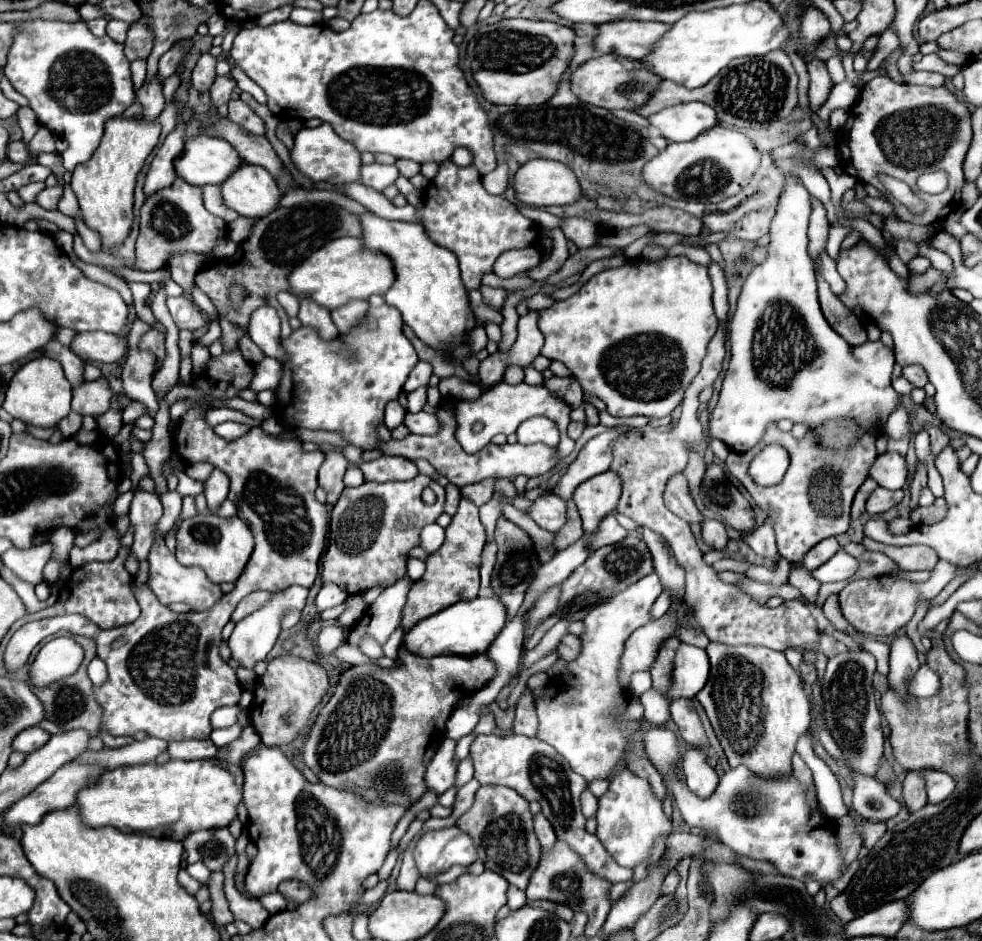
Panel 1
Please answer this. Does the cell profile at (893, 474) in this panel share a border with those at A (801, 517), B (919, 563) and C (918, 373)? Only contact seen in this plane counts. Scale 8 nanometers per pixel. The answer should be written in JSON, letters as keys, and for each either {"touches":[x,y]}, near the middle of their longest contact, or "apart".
{"A":{"touches":[871,465]},"B":"apart","C":"apart"}

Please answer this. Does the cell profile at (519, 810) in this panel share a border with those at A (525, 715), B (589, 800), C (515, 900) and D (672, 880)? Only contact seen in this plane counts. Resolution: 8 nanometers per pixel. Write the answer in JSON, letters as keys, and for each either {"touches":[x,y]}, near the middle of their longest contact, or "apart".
{"A":"apart","B":"apart","C":{"touches":[516,887]},"D":"apart"}

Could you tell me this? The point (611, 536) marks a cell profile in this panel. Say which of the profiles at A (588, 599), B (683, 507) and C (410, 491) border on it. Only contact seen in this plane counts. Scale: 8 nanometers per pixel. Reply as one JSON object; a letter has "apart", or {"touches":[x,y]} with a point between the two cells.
{"A":{"touches":[610,544]},"B":"apart","C":"apart"}

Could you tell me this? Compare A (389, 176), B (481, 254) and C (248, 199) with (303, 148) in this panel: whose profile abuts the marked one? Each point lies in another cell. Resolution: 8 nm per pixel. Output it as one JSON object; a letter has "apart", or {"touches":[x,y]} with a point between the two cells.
{"A":{"touches":[359,172]},"B":{"touches":[348,183]},"C":"apart"}

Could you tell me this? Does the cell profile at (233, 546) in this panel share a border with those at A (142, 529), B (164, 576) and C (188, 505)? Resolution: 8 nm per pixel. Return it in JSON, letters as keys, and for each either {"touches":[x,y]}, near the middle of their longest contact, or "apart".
{"A":"apart","B":{"touches":[195,566]},"C":{"touches":[185,519]}}

